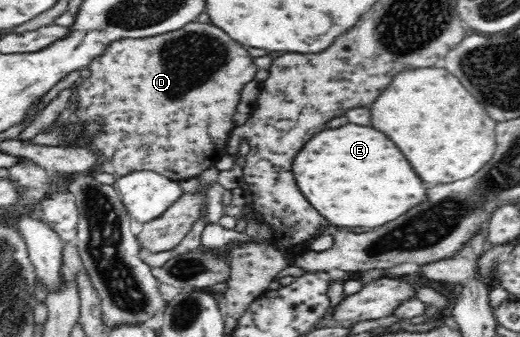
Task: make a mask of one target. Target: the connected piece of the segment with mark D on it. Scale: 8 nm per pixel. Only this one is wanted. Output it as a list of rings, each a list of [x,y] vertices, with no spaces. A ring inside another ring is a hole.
[[[192,21],[191,23],[184,25],[181,29],[177,29],[173,32],[169,33],[162,33],[153,37],[144,37],[139,39],[120,39],[119,41],[114,41],[113,43],[110,43],[110,46],[103,52],[102,56],[97,56],[90,64],[88,69],[91,70],[91,75],[88,79],[82,80],[78,82],[74,86],[74,96],[73,99],[77,100],[77,105],[75,107],[75,112],[73,114],[73,120],[77,121],[79,123],[81,134],[83,134],[83,138],[85,138],[85,143],[88,143],[89,149],[94,151],[100,151],[101,155],[96,155],[99,157],[99,161],[108,161],[111,163],[113,167],[113,173],[125,176],[129,175],[129,173],[133,173],[133,171],[143,171],[143,169],[148,169],[149,171],[155,171],[157,173],[160,173],[161,175],[164,175],[165,177],[168,177],[169,179],[172,179],[173,181],[178,182],[181,179],[191,179],[191,177],[198,176],[200,173],[203,173],[205,170],[214,169],[215,164],[223,155],[227,154],[227,144],[231,135],[231,132],[233,131],[233,128],[235,128],[235,124],[233,124],[233,113],[235,113],[235,107],[237,107],[237,103],[239,103],[239,95],[241,95],[241,89],[245,87],[246,83],[249,83],[249,81],[253,81],[255,77],[256,71],[259,69],[259,67],[255,66],[253,64],[253,58],[249,57],[249,52],[245,51],[245,47],[243,45],[239,45],[237,41],[233,41],[227,33],[223,33],[219,27],[215,27],[215,25],[211,25],[210,23],[199,23]],[[91,124],[99,124],[99,131],[95,131],[93,135],[90,135],[88,133],[88,127]]]

